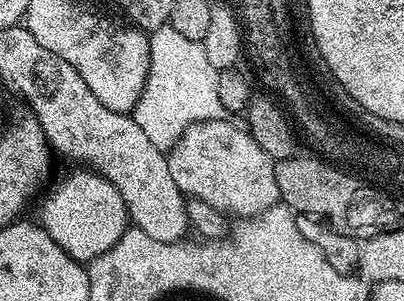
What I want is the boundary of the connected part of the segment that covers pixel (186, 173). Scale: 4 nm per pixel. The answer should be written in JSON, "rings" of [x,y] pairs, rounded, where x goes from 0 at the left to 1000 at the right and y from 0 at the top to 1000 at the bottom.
{"rings":[[[540,392],[530,399],[500,399],[480,409],[458,429],[448,455],[421,498],[413,505],[416,545],[421,548],[421,588],[431,588],[431,615],[441,615],[441,628],[468,661],[488,661],[505,668],[512,681],[525,681],[530,694],[552,704],[564,721],[594,714],[584,721],[621,721],[629,714],[649,714],[658,694],[686,684],[693,674],[693,645],[688,641],[688,601],[683,598],[683,542],[671,522],[644,492],[639,468],[629,468],[629,455],[616,449],[601,419],[582,422],[574,409],[562,409],[562,392]]]}

